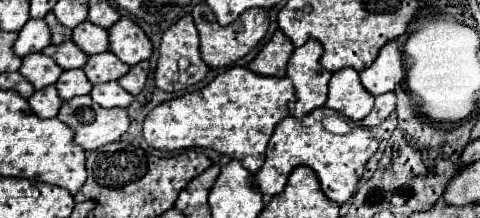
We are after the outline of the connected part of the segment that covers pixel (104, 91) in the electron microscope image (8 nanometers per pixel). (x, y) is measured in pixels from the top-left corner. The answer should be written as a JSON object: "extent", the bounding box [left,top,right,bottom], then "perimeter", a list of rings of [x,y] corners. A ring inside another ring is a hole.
{"extent":[91,82,133,108],"perimeter":[[[117,82],[95,84],[91,90],[91,98],[103,108],[127,108],[133,102],[133,96],[127,90],[123,90]]]}

